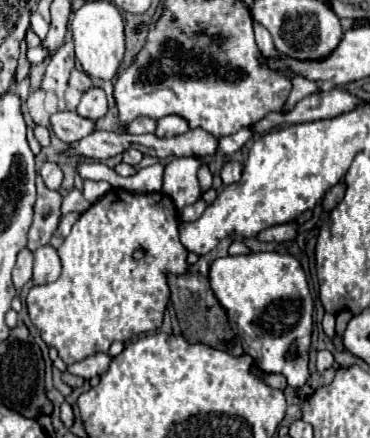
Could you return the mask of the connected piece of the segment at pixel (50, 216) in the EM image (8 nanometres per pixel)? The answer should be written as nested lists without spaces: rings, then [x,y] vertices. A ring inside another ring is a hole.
[[[38,178],[38,196],[34,204],[34,222],[28,232],[28,248],[34,252],[40,246],[46,246],[56,232],[60,220],[62,220],[62,196],[58,190],[48,190],[42,180]]]

